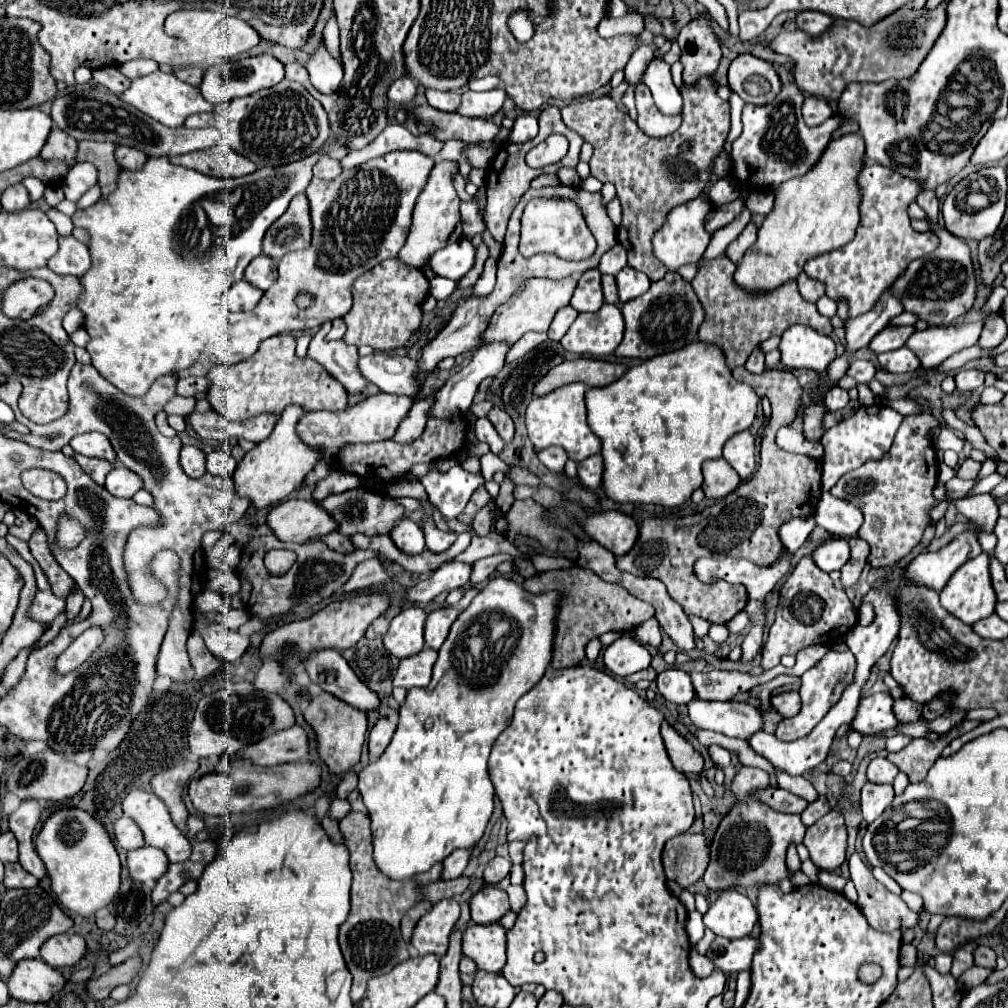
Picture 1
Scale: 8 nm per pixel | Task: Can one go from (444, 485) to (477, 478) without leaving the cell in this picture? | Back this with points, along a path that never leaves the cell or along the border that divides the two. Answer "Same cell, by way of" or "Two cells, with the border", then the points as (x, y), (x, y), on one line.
Same cell, by way of (467, 486)

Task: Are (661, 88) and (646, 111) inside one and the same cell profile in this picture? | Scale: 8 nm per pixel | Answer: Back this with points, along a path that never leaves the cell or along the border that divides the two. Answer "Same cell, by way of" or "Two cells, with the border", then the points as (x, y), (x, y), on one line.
Two cells, with the border (639, 84), (647, 86), (648, 90), (651, 91), (652, 98), (659, 111), (664, 112), (665, 115), (678, 115), (682, 113)

